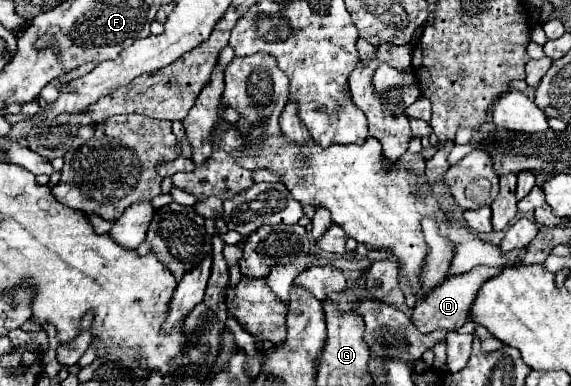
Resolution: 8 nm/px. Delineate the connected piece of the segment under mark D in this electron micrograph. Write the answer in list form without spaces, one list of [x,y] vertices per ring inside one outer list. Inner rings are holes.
[[[477,266],[461,276],[451,276],[449,280],[445,280],[441,285],[437,286],[427,294],[423,300],[417,300],[415,310],[413,310],[413,322],[421,332],[433,332],[439,328],[445,330],[457,330],[459,326],[463,326],[469,320],[469,310],[473,306],[473,300],[477,296],[477,292],[481,290],[481,286],[495,274],[499,274],[501,268],[489,268],[489,266]]]

